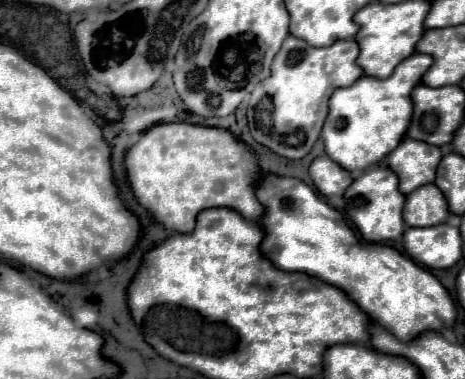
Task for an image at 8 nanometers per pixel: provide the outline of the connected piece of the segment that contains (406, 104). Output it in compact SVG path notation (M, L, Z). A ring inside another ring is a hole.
M413 54L385 80L361 76L353 86L337 88L329 100L329 116L321 132L329 158L349 172L367 170L383 162L405 138L415 106L411 92L417 84L421 84L423 74L433 66L433 62L433 56L429 54ZM337 122L341 124L337 126Z

